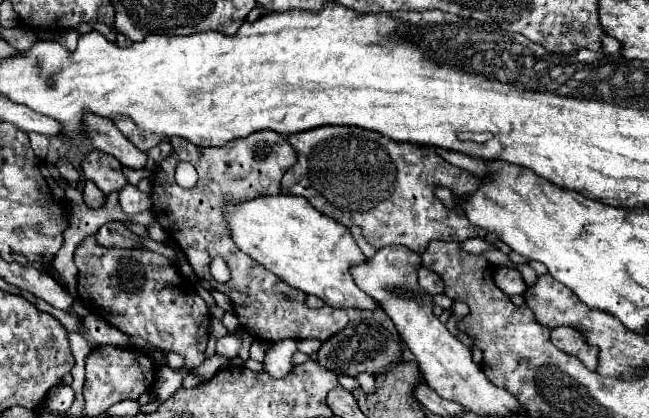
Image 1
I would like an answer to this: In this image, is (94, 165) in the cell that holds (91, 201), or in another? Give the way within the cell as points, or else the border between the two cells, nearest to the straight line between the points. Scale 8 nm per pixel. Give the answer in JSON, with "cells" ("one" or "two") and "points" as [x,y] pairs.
{"cells":"two","points":[[91,181],[93,181],[95,185]]}

